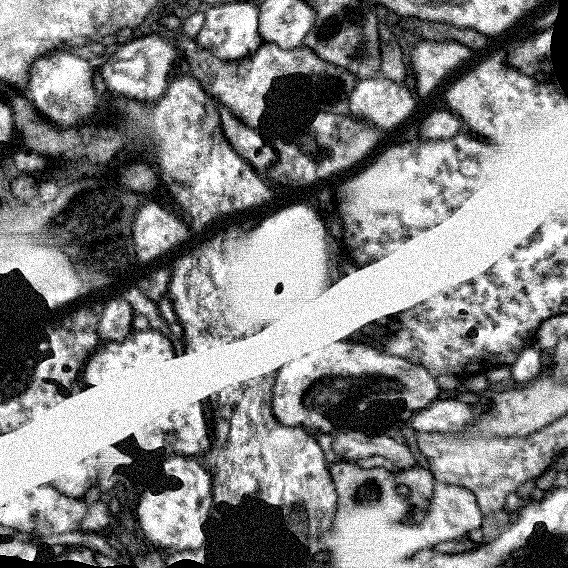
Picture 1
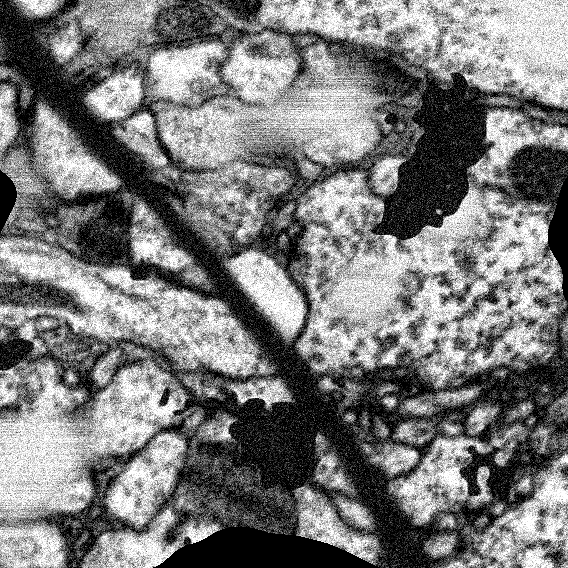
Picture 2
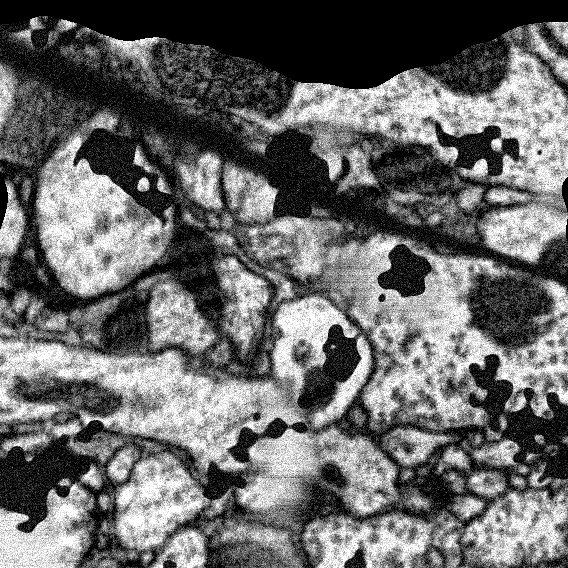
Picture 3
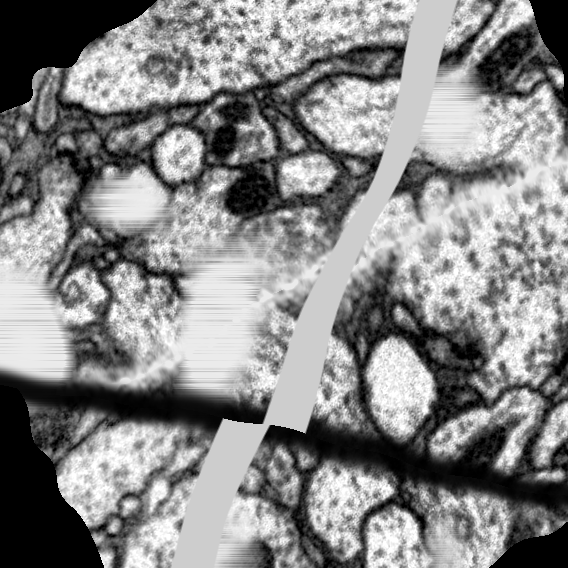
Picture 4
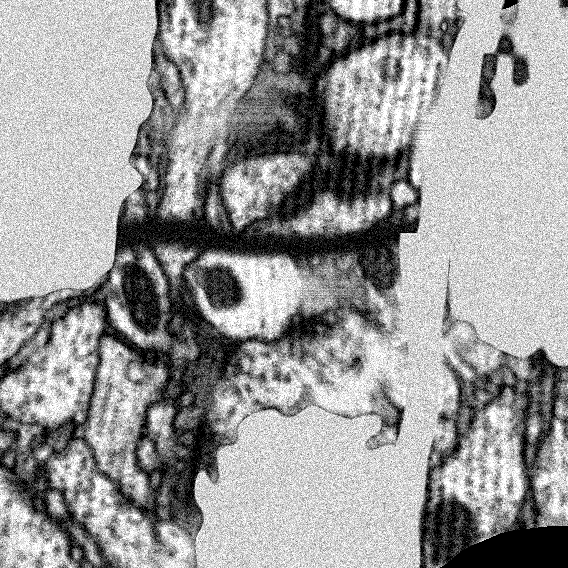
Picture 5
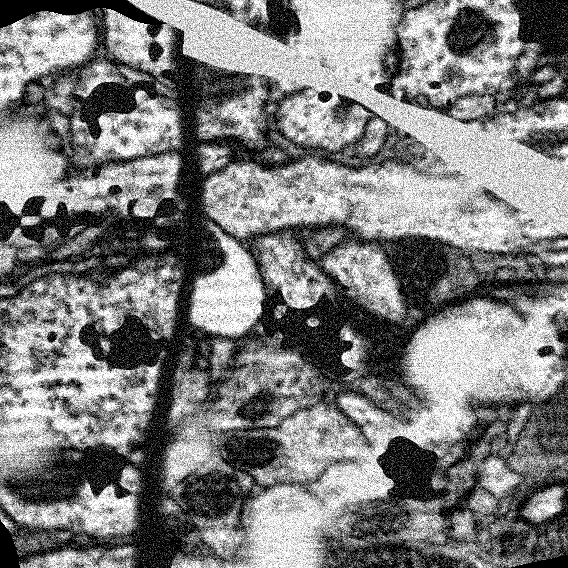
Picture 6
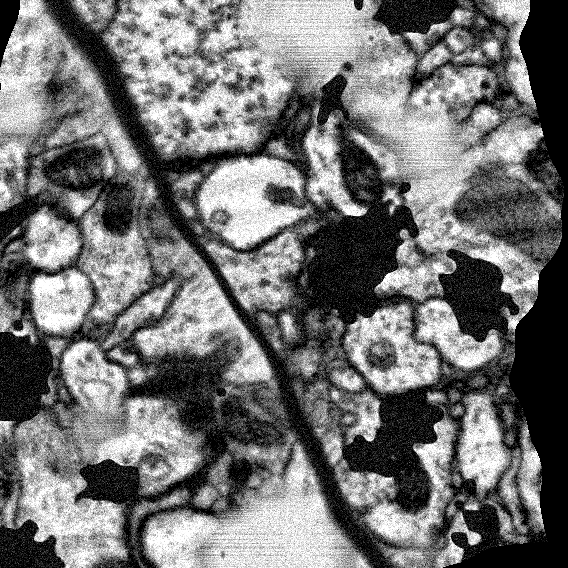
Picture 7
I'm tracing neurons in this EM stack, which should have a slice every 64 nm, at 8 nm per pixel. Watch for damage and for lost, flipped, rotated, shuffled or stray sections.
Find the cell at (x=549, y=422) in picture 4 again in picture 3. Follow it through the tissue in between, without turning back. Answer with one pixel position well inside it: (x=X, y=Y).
(x=490, y=484)

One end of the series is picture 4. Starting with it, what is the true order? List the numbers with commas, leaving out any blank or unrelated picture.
4, 1, 7, 5, 6, 2, 3

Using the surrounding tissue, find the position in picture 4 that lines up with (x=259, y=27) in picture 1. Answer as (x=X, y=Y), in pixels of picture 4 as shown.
(x=163, y=175)

